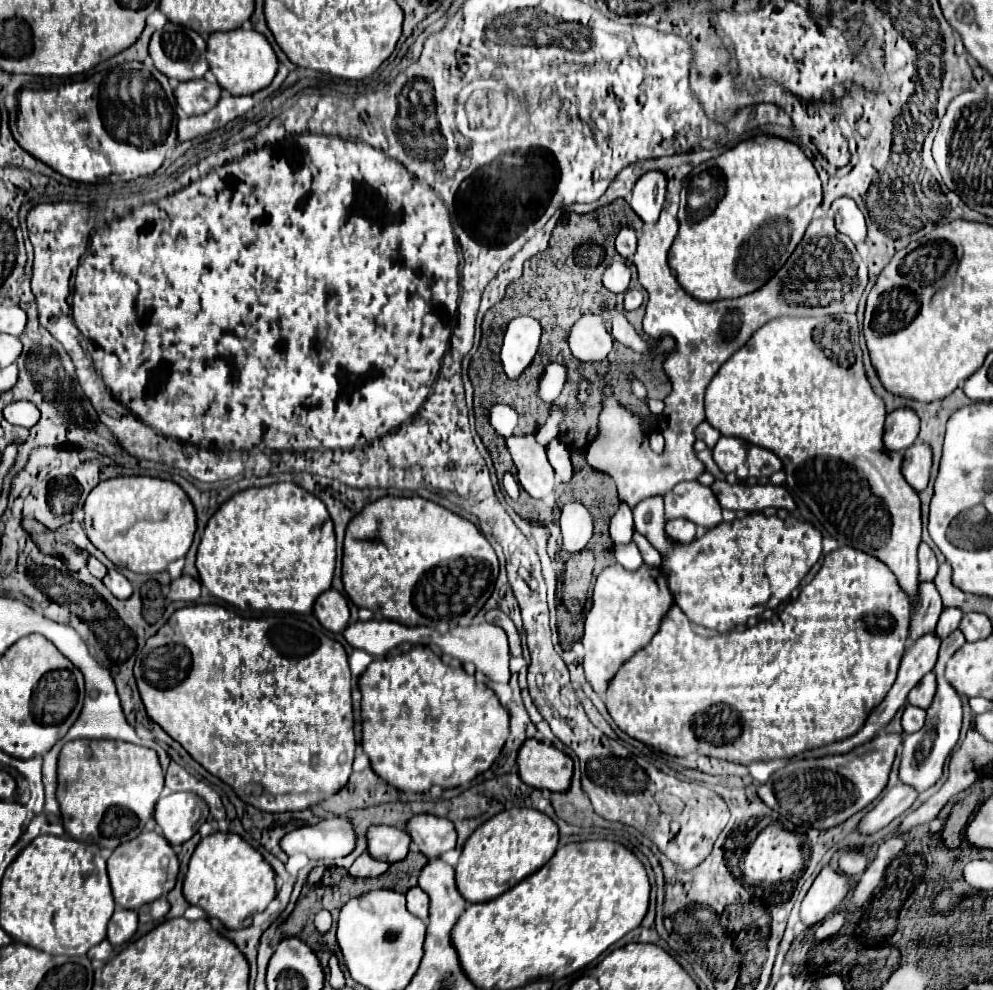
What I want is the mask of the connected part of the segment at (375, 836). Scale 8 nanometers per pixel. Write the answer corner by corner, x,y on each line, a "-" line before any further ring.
368,827
366,851
380,861
394,863
406,857
410,847
410,835
396,827

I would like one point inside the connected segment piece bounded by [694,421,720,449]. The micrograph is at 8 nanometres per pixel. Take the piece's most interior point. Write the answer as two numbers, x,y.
705,431

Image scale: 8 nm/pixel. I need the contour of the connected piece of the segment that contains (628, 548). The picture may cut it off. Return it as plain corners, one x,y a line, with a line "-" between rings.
630,541
626,545
616,545
614,555
616,555
616,561
628,571
636,571
642,565
642,555
634,541

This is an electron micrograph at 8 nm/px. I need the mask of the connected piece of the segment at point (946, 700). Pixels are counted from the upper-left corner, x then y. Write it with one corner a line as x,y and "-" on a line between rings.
960,629
952,631
952,635
948,635
942,645
940,645
940,653
938,653
938,663
936,663
936,677
938,677
938,693
934,697
934,703
928,709
928,717
926,717
926,725
912,735
904,737
904,751
902,751
902,761
900,761
900,783
914,787
914,791
920,795
926,789
930,789
940,777
942,777
942,769
944,763
950,755
950,751
956,747
958,743
958,733
960,733
960,723
962,723
962,701
960,695
952,689
952,685
944,679
944,665
948,661
948,657
964,643
964,635

